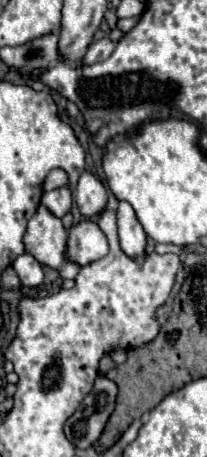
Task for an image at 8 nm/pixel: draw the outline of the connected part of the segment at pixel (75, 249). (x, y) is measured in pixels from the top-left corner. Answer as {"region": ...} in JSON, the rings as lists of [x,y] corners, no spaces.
{"region":[[[84,220],[68,230],[66,246],[66,260],[76,262],[78,266],[86,266],[108,254],[106,236],[100,232],[98,224],[90,220]]]}

